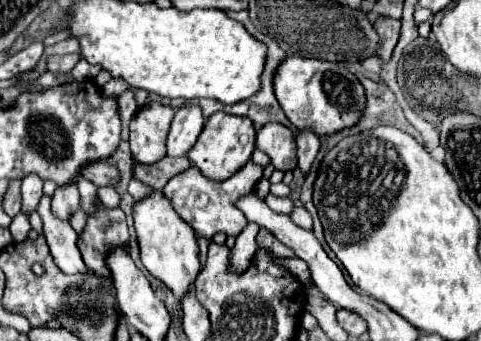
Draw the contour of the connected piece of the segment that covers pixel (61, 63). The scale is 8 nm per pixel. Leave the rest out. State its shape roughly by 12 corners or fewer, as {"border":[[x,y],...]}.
{"border":[[77,53],[53,55],[47,67],[51,73],[69,73],[81,59]]}

